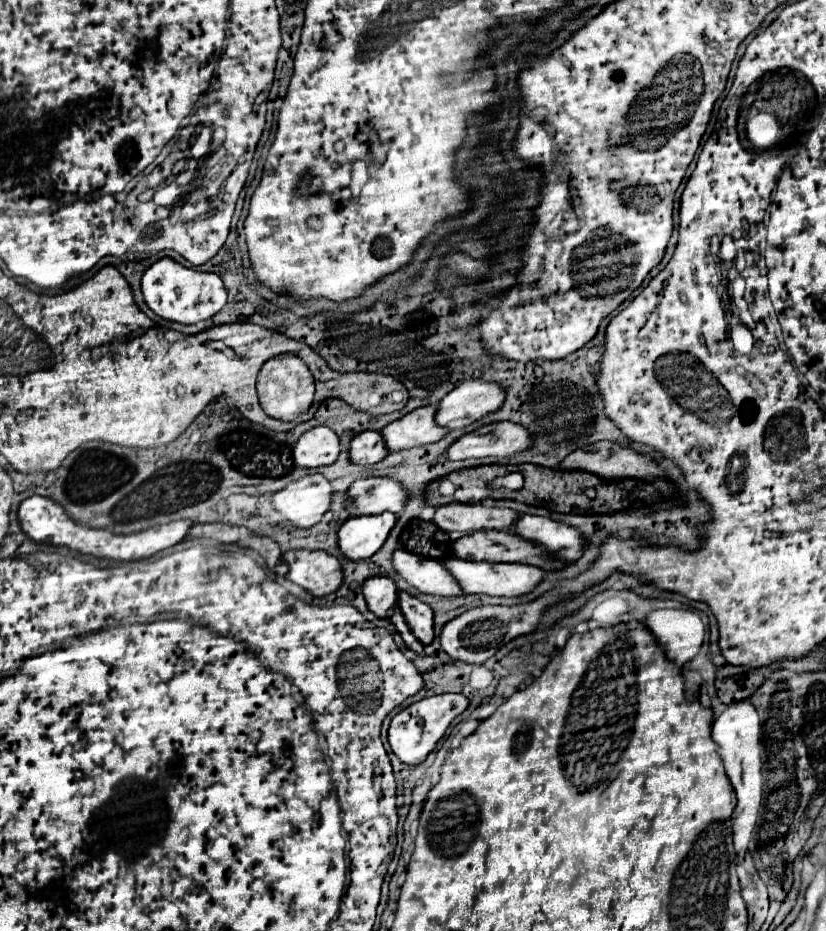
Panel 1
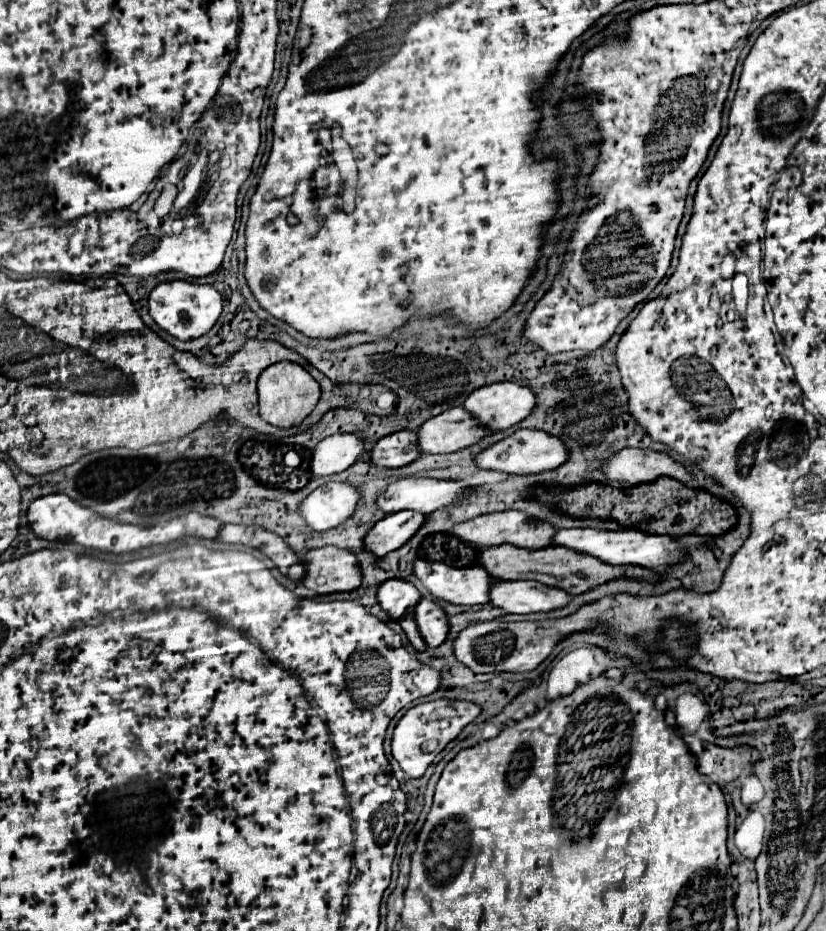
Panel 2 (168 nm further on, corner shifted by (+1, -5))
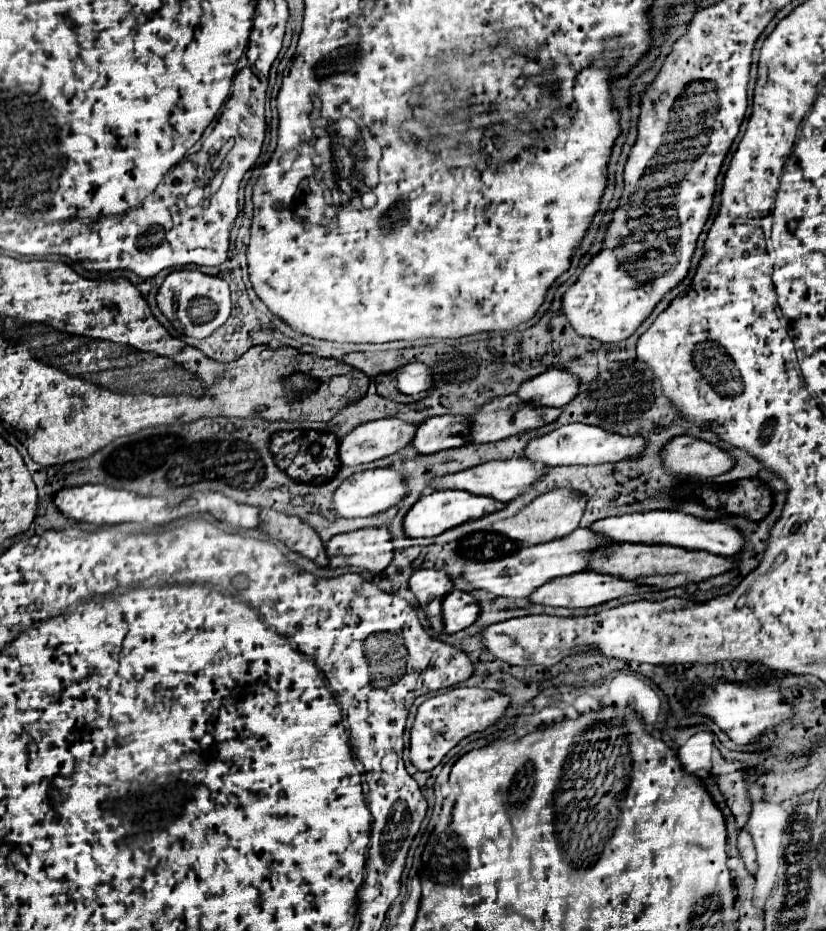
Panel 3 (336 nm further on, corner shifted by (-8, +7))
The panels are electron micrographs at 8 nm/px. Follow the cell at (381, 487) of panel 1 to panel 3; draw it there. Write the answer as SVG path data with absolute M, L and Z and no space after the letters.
M517 457L517 459L507 459L507 461L489 461L487 465L477 465L459 473L451 473L451 475L441 475L441 477L433 477L429 481L429 487L433 491L443 491L443 489L467 489L469 493L483 493L483 497L495 497L497 501L509 501L517 495L521 495L533 481L537 481L543 473L543 467L537 463L527 461L525 457Z

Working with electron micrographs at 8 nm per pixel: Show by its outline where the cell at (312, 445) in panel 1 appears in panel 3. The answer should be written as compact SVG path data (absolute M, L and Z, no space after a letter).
M379 419L357 425L351 433L339 439L341 465L363 465L399 451L411 443L415 425L401 419Z

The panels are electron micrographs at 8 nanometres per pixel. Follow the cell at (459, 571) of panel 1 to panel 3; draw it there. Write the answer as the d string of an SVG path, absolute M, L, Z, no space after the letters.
M573 573L571 577L555 577L555 581L547 581L547 585L541 585L541 589L535 589L535 593L531 593L529 601L531 603L539 603L539 605L553 605L553 607L591 607L591 605L599 605L605 603L609 599L617 599L623 597L627 593L633 593L637 589L647 589L643 585L631 583L631 581L623 581L617 579L613 575L601 575L601 573Z

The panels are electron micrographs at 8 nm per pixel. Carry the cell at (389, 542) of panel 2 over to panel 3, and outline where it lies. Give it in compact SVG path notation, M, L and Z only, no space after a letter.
M439 491L439 493L431 493L431 495L423 495L403 517L403 531L407 537L435 537L439 533L443 533L449 527L461 525L469 519L477 519L485 513L497 511L501 509L503 503L489 499L489 497L479 497L479 495L471 495L467 491Z

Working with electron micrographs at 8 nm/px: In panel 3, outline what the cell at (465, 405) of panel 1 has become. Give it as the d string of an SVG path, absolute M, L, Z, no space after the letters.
M549 369L523 381L515 395L519 395L521 401L531 401L531 405L563 407L577 395L577 383L577 377L567 371Z

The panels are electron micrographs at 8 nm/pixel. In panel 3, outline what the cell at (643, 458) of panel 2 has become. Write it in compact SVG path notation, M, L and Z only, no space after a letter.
M681 435L673 437L667 449L663 449L663 465L683 477L705 481L729 471L733 467L733 457L701 439Z

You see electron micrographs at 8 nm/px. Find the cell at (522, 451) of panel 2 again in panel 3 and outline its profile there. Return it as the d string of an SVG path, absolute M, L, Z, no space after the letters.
M569 423L563 425L543 437L533 437L525 447L525 457L529 461L541 463L541 465L599 465L599 463L615 463L621 459L637 457L643 451L645 439L641 437L621 437L609 431L603 431L593 425L585 423Z

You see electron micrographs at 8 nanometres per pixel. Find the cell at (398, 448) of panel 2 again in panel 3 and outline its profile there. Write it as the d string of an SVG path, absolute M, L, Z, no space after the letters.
M439 415L429 417L417 425L417 433L411 441L417 453L437 453L467 443L469 417L463 415Z

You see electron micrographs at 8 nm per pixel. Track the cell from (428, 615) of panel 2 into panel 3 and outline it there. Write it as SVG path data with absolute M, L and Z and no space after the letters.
M453 589L451 593L447 593L447 597L443 597L441 609L443 609L445 633L457 633L469 627L481 611L475 597L459 589Z

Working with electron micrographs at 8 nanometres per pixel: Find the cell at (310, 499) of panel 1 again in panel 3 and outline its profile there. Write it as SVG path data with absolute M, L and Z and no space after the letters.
M367 469L351 475L333 491L333 507L339 517L369 517L379 511L397 505L405 497L407 489L403 487L401 475L391 469Z

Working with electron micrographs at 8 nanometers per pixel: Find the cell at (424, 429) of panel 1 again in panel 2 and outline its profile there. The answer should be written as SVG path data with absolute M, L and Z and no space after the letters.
M452 407L426 421L416 433L418 445L424 453L456 453L478 443L492 431L474 419L464 407Z

